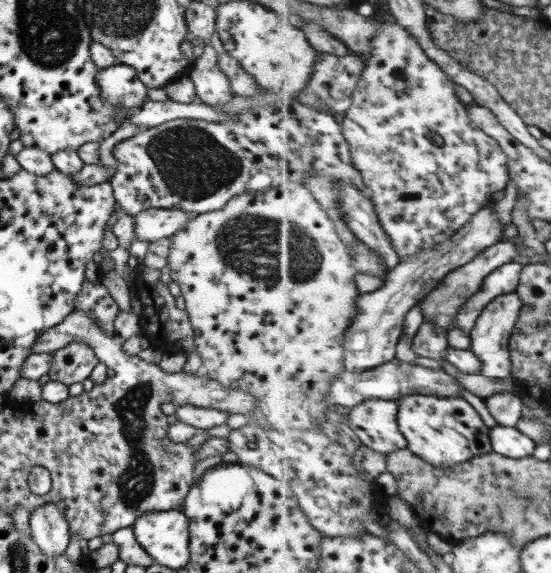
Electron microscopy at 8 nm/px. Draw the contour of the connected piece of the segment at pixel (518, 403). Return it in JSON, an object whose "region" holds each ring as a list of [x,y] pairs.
{"region":[[[522,388],[516,392],[504,391],[485,400],[485,403],[499,425],[515,427],[524,419],[526,404]]]}

